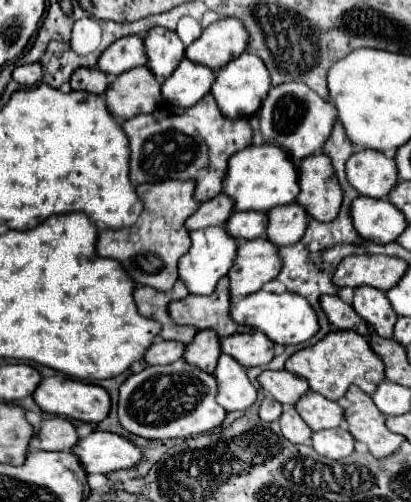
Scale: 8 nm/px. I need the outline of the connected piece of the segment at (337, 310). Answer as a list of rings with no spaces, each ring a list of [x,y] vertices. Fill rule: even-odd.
[[[339,296],[321,298],[321,306],[329,318],[329,322],[339,330],[353,330],[361,336],[369,336],[367,322],[353,310],[351,304],[343,302]]]

